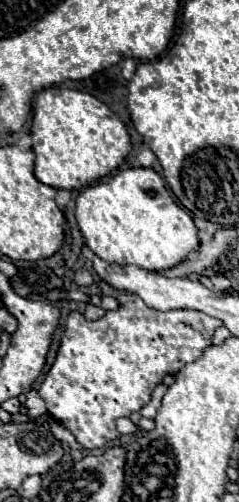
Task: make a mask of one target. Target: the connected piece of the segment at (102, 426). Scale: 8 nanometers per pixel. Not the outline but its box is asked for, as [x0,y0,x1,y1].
[39,292,221,450]

